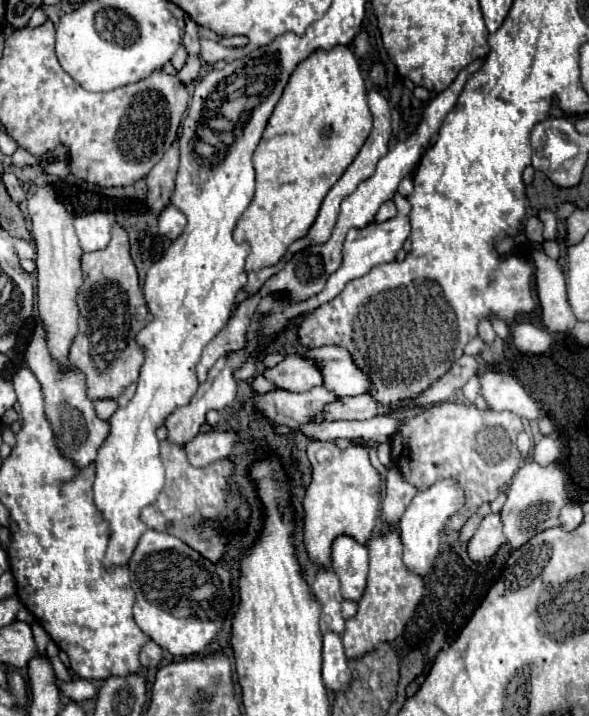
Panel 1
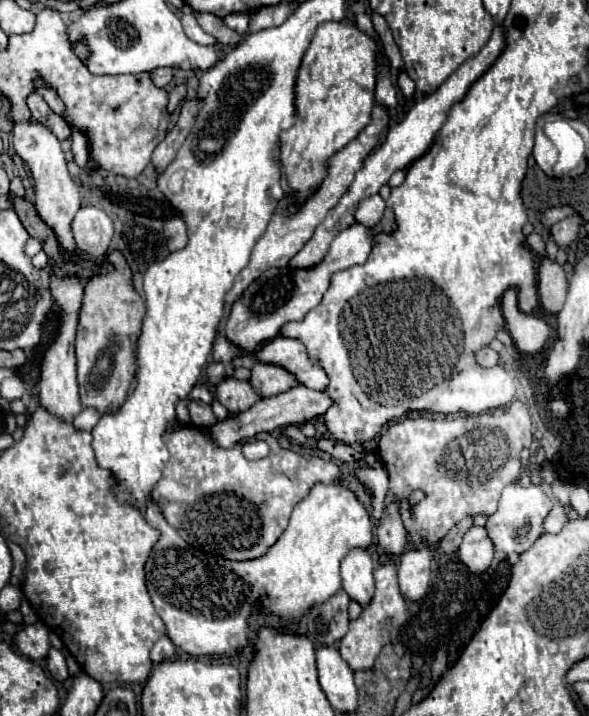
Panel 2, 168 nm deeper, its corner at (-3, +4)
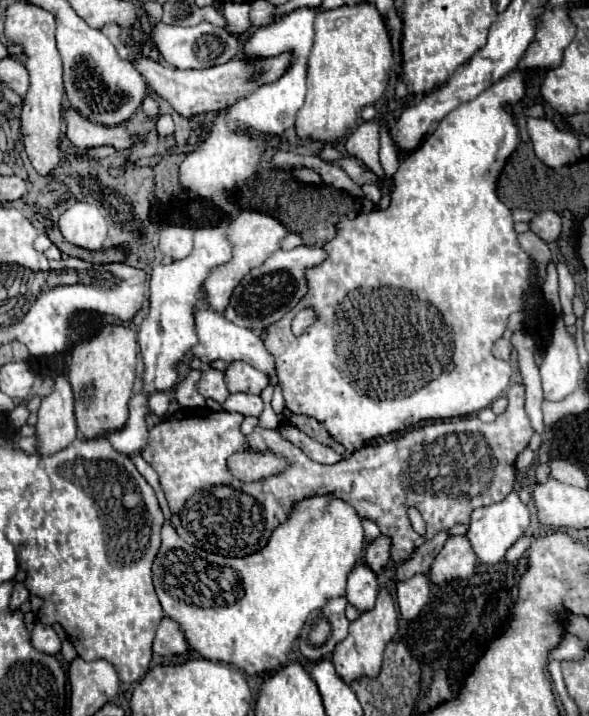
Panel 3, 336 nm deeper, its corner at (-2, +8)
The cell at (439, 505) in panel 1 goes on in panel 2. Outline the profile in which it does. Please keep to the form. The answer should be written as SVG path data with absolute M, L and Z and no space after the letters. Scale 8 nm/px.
M429 548L401 554L399 568L397 568L397 582L405 600L417 602L427 594L429 576L431 576L431 560L433 560L433 554Z

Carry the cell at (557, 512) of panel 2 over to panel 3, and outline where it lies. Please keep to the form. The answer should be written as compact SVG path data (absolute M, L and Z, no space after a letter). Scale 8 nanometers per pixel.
M524 534L524 536L522 536L522 538L520 538L520 540L518 540L518 542L516 542L516 544L514 544L510 550L508 550L506 560L514 564L514 562L516 562L516 560L518 560L518 558L520 558L520 556L522 556L522 554L524 554L528 548L530 548L532 540L534 540L534 536L532 536L532 534Z

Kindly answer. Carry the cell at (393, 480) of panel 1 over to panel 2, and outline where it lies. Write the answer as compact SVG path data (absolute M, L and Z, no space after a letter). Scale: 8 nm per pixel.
M391 504L387 506L381 524L377 528L377 554L399 556L405 552L405 544L407 544L407 534L401 524L399 506Z

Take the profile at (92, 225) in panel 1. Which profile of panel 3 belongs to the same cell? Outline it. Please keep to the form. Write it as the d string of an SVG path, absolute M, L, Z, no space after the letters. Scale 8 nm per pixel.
M88 202L68 204L60 214L58 228L70 244L86 250L102 250L108 234L106 216Z

